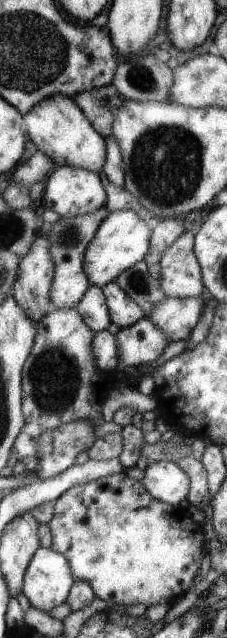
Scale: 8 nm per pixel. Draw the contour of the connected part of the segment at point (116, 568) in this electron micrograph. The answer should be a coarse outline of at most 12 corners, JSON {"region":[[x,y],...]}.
{"region":[[125,471],[52,502],[50,549],[123,608],[193,585],[203,524]]}

